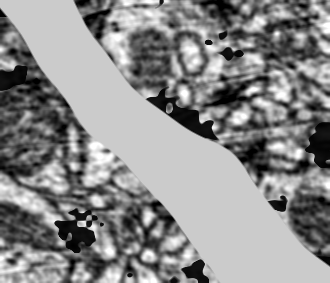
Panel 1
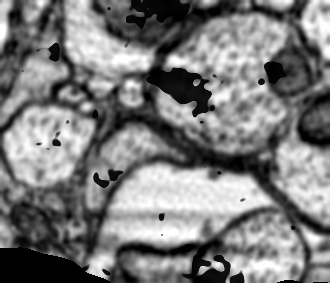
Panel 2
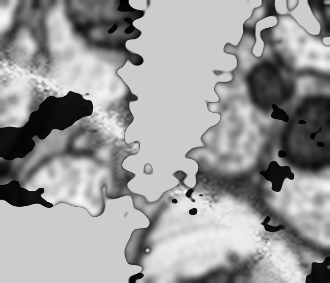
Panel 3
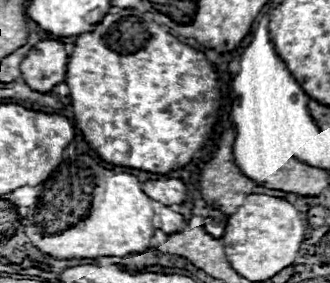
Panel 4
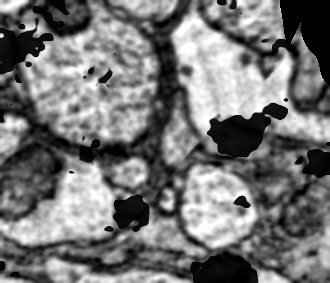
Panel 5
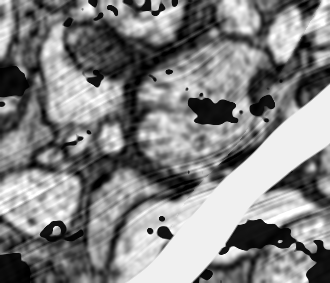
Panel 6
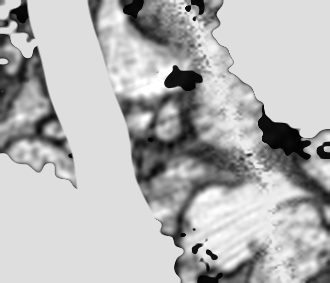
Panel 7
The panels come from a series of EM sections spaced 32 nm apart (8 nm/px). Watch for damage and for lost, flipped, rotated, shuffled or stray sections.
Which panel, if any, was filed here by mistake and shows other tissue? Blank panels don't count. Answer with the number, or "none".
1

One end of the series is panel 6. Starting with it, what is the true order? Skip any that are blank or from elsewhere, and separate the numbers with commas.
6, 5, 2, 7, 3, 4

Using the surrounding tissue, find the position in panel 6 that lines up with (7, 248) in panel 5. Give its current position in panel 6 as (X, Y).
(39, 32)

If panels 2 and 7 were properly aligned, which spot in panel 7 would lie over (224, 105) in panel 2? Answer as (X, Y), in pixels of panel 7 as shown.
(247, 93)

